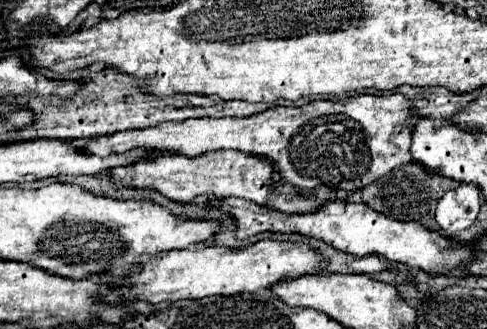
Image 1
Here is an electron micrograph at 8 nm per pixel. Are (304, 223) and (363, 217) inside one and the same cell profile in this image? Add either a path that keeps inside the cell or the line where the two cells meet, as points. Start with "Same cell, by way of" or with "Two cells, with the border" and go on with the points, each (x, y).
Same cell, by way of (315, 217), (357, 218)

